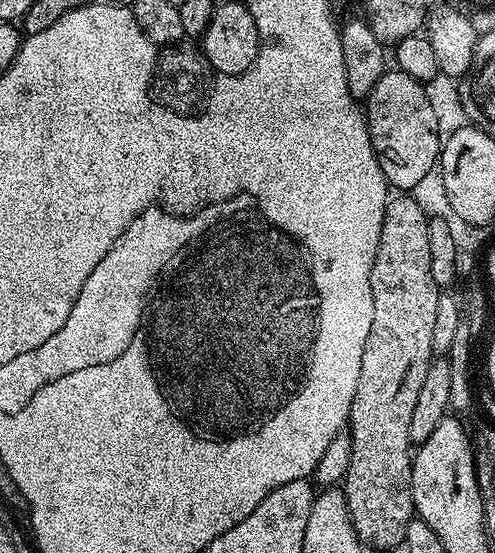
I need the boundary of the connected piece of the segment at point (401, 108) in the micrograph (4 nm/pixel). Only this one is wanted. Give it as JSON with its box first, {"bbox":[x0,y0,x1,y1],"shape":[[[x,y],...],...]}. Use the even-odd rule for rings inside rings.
{"bbox":[366,70,442,190],"shape":[[[399,70],[385,71],[366,98],[368,133],[380,159],[382,174],[396,190],[412,190],[437,167],[442,147],[440,120],[423,83]]]}

